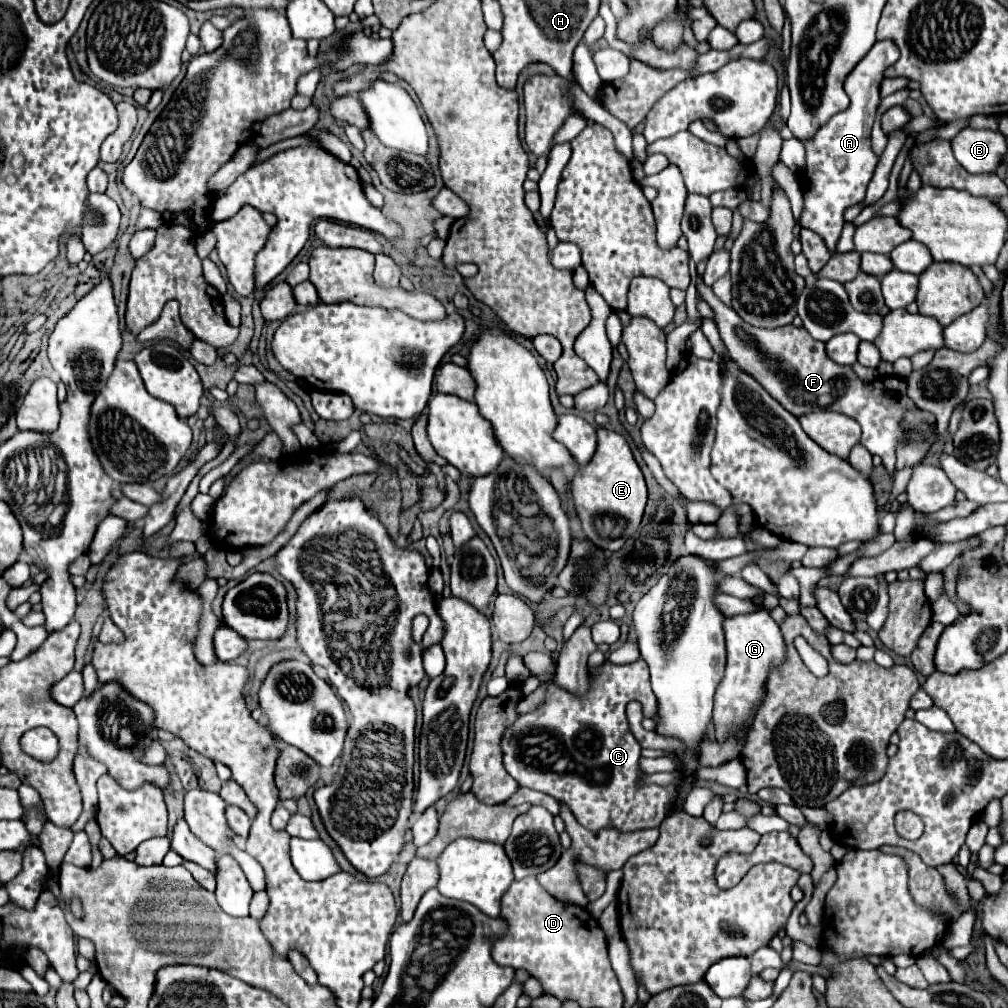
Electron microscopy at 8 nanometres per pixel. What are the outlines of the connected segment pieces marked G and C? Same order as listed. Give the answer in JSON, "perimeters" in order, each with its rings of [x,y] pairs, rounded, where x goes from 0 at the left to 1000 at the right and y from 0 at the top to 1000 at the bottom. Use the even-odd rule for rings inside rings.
{"perimeters":[[[[756,603],[746,609],[732,609],[718,613],[722,659],[718,673],[714,675],[708,690],[708,726],[716,734],[724,724],[734,720],[744,720],[758,690],[758,681],[764,663],[774,661],[780,649],[780,639],[776,637],[774,621]]],[[[635,653],[633,657],[629,659],[621,659],[621,661],[611,661],[607,657],[599,657],[597,661],[591,663],[591,667],[587,669],[585,667],[585,683],[579,690],[569,690],[567,687],[563,687],[562,683],[550,679],[550,677],[544,677],[542,681],[542,692],[540,696],[524,706],[524,708],[516,708],[514,714],[510,714],[510,718],[506,722],[502,722],[502,726],[498,728],[498,754],[500,754],[500,762],[502,766],[514,776],[514,780],[518,782],[526,782],[526,784],[534,784],[534,786],[540,786],[548,792],[552,792],[554,796],[560,796],[565,806],[569,808],[569,812],[583,823],[597,823],[601,819],[607,819],[607,821],[613,821],[615,825],[631,825],[631,823],[639,823],[639,821],[653,821],[657,817],[657,813],[661,812],[661,798],[665,796],[665,784],[659,782],[659,780],[651,780],[651,778],[635,778],[635,772],[639,770],[639,766],[635,764],[635,738],[633,734],[627,730],[625,726],[625,720],[623,720],[623,714],[621,714],[621,698],[625,694],[633,694],[637,698],[637,706],[641,712],[651,712],[653,710],[653,694],[645,683],[645,671],[643,671],[643,659]]]]}

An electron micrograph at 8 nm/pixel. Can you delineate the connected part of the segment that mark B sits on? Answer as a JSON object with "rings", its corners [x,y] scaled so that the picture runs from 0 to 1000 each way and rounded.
{"rings":[[[956,127],[944,139],[946,157],[964,173],[988,171],[998,153],[998,137],[988,129]]]}

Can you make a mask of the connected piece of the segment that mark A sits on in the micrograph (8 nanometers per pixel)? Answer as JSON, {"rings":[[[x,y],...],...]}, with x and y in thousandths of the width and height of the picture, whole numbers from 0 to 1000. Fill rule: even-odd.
{"rings":[[[883,40],[869,42],[865,50],[847,65],[847,71],[839,75],[839,93],[843,95],[843,107],[825,115],[812,131],[798,141],[800,147],[800,165],[792,173],[798,183],[798,208],[794,214],[794,224],[813,232],[819,244],[829,250],[829,240],[837,224],[837,208],[851,202],[859,185],[865,179],[871,155],[863,145],[863,129],[867,123],[867,113],[873,101],[873,81],[875,71],[891,60],[893,52]]]}

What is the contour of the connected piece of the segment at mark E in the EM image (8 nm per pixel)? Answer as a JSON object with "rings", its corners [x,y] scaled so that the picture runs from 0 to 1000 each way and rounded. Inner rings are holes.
{"rings":[[[593,425],[591,431],[591,448],[587,456],[569,470],[565,478],[565,488],[579,532],[599,548],[613,548],[637,518],[643,486],[637,466],[631,460],[621,435],[601,425]]]}

